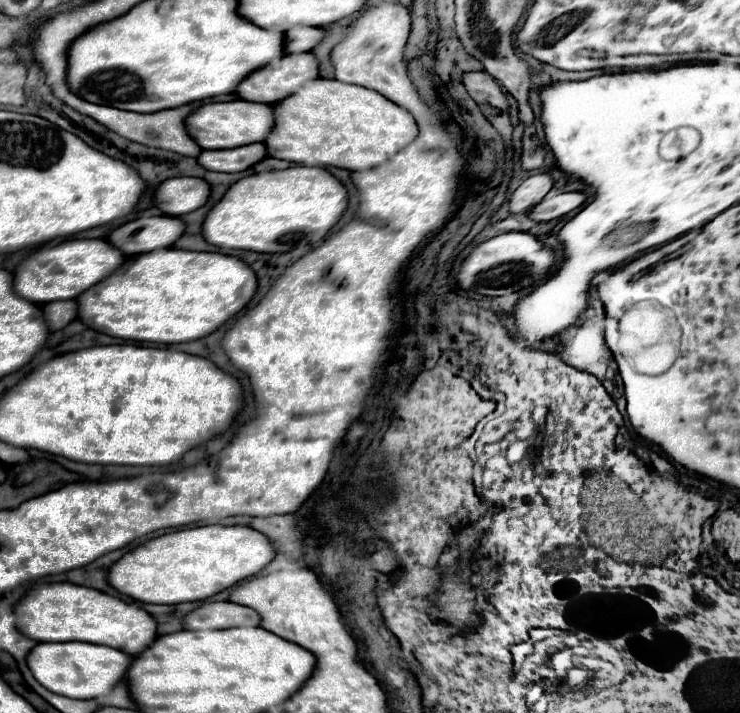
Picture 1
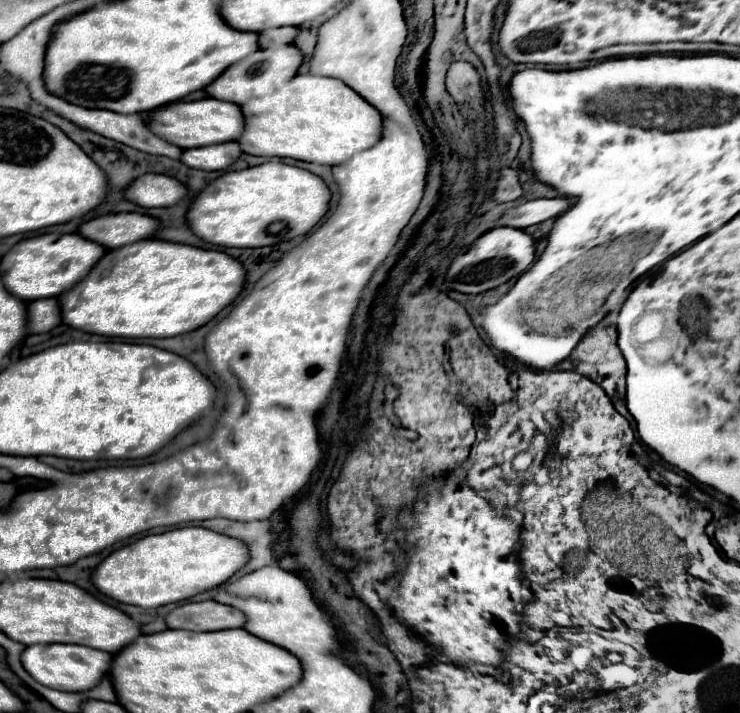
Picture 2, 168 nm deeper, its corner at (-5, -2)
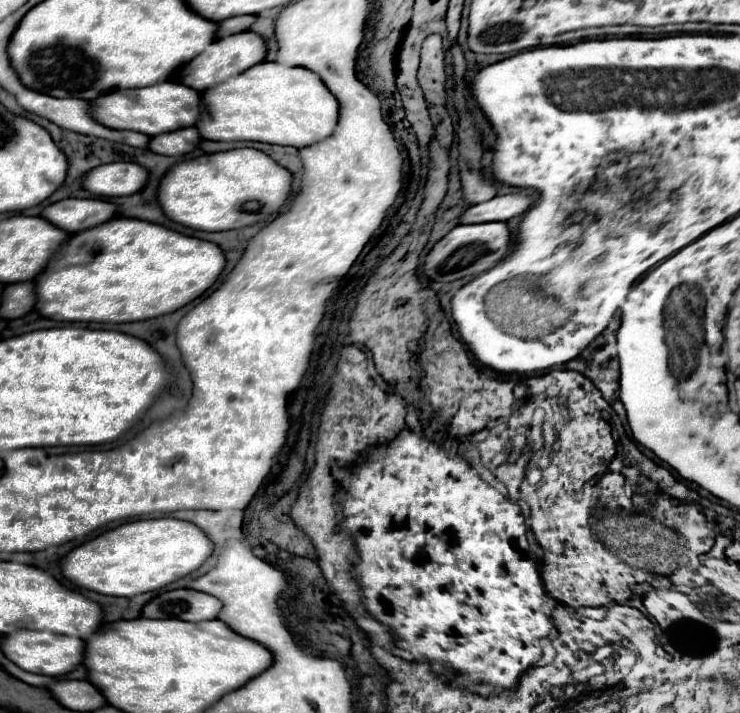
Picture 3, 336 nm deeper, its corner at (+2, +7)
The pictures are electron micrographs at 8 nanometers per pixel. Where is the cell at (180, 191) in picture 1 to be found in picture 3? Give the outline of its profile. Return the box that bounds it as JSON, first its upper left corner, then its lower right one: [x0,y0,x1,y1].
[83,163,147,197]

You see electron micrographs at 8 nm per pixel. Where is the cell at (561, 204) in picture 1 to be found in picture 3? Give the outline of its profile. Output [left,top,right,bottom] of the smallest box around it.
[459,195,531,223]

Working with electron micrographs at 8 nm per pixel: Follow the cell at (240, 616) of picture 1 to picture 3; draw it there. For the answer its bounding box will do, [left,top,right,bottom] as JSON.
[141,589,221,621]

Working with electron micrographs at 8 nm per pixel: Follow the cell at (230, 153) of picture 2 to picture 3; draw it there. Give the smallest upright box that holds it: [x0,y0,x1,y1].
[149,129,201,155]

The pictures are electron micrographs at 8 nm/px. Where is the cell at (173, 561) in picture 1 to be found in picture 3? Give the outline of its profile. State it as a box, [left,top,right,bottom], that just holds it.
[61,517,211,597]

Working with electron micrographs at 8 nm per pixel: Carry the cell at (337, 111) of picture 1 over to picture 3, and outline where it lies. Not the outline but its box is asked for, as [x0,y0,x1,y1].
[197,63,337,145]

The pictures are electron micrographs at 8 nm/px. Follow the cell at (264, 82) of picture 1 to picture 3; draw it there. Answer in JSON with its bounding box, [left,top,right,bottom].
[179,31,265,91]

